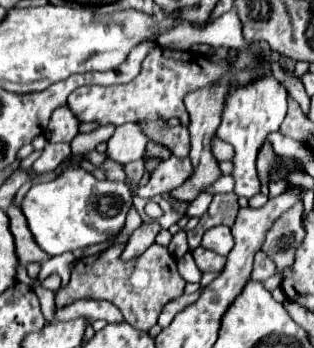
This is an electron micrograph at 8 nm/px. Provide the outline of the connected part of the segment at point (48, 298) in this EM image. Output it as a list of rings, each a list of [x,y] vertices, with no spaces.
[[[35,278],[34,280],[34,292],[36,293],[42,313],[48,323],[54,321],[54,303],[55,303],[55,293],[42,288],[41,282]]]

